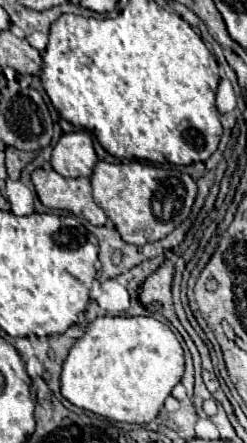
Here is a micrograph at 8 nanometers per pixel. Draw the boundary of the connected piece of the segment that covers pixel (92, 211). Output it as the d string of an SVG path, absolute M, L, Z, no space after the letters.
M36 169L32 183L42 205L50 209L70 211L88 219L92 225L104 225L106 213L92 199L90 179L68 179L52 169Z

